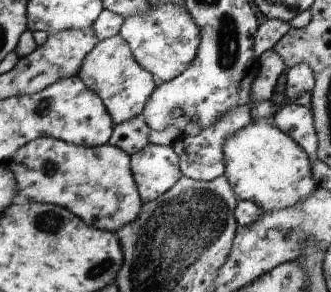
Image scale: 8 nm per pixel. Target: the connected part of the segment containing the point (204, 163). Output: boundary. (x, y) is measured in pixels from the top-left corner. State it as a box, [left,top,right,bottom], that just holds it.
[173,107,251,181]

